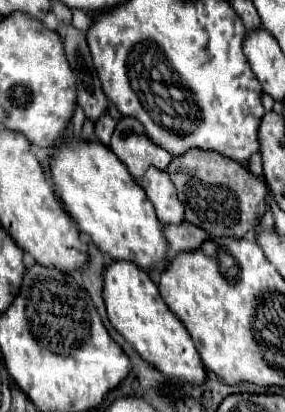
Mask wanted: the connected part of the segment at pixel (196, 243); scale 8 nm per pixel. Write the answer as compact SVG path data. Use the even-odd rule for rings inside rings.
M186 221L182 225L166 225L164 235L166 235L166 241L170 243L172 255L196 251L196 249L200 249L200 243L210 239L210 235L204 233L204 229L200 229L192 223L186 223Z

